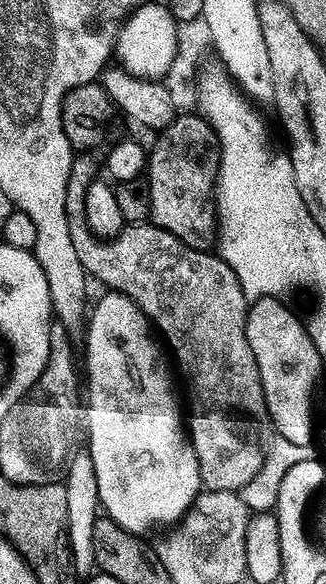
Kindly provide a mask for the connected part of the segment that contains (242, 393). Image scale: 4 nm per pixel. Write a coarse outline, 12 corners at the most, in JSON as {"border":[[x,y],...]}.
{"border":[[87,152],[69,240],[137,304],[187,385],[203,490],[238,492],[273,430],[249,301],[218,253],[96,236]]}

